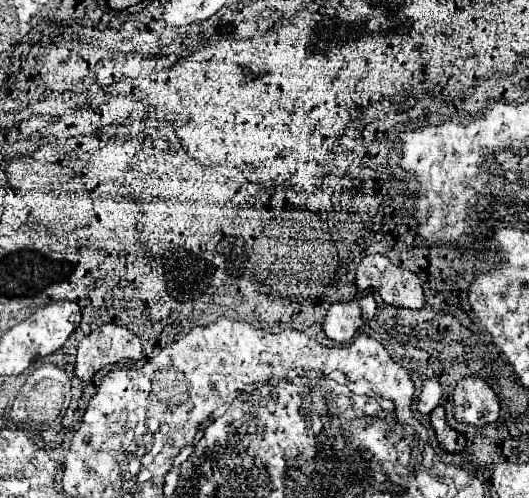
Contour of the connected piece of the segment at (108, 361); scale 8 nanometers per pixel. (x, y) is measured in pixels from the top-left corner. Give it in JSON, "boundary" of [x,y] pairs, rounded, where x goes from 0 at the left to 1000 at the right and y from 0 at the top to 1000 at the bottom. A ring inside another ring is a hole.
{"boundary":[[[204,649],[174,665],[144,705],[144,753],[155,765],[170,765],[174,753],[200,733],[212,733],[227,721],[265,721],[268,693],[265,677],[219,649]]]}

